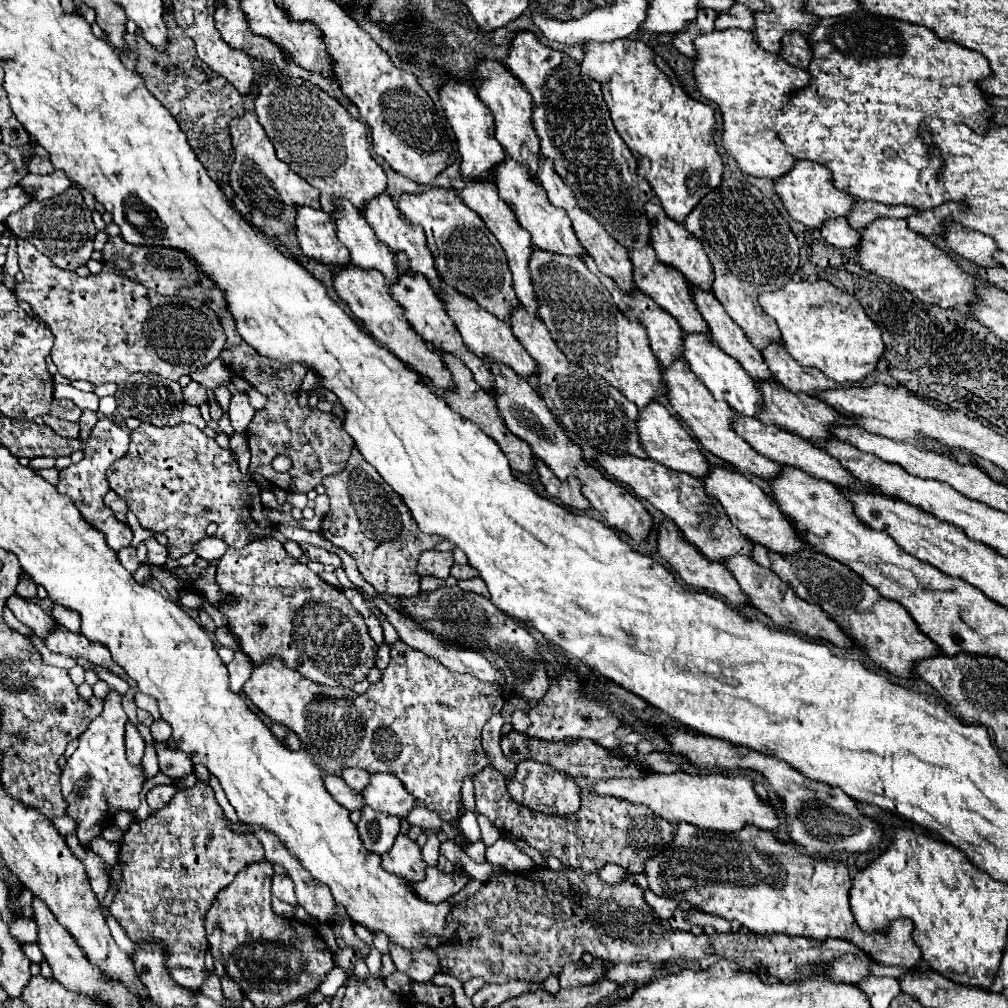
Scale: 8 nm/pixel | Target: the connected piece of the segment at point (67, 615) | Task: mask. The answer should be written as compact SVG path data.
M54 604L54 608L52 608L52 616L54 616L64 628L68 628L70 632L80 634L80 614L78 614L78 612Z

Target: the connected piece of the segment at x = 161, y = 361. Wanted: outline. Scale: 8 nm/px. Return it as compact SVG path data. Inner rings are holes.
M18 240L18 260L24 280L16 282L16 296L30 304L32 312L52 330L52 362L56 364L58 374L72 382L86 380L94 386L106 382L120 384L134 372L152 372L168 380L178 380L182 374L192 374L196 368L218 358L226 344L218 316L204 302L162 296L148 290L140 282L120 274L112 262L106 262L102 272L82 278L74 270L58 268L48 256L24 240Z

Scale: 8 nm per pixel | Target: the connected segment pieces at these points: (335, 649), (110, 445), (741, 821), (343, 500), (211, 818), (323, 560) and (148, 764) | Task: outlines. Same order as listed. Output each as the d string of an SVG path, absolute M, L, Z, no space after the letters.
M268 538L256 540L240 550L230 548L218 560L218 584L222 592L232 592L236 596L236 604L224 604L220 610L228 616L228 626L236 632L242 652L254 664L262 664L262 660L268 656L278 654L288 668L298 670L312 682L332 688L354 686L356 682L364 680L368 670L374 666L374 654L378 646L370 638L362 615L346 600L342 590L332 588L322 578L320 590L314 590L318 586L318 576L306 564L288 556L282 542Z
M100 418L94 428L98 430L98 436L90 436L88 440L84 440L84 458L78 464L72 464L72 466L60 470L58 492L66 494L68 498L74 500L74 504L80 510L80 514L84 516L84 520L106 536L106 544L112 550L120 550L120 548L124 548L124 546L128 546L132 542L132 530L126 524L120 524L114 518L110 508L106 508L102 504L102 496L108 492L106 490L106 470L110 468L110 464L114 460L126 456L130 436L128 436L128 432L124 432L120 426L116 426L108 418Z
M652 774L642 778L612 778L608 782L600 780L594 784L596 794L616 796L634 804L648 804L654 814L670 820L672 824L688 822L702 830L714 832L738 832L746 824L758 826L762 830L776 830L778 808L754 792L754 782L750 776L724 776L724 774Z
M356 446L346 468L340 474L326 476L322 486L330 498L330 510L322 520L322 534L356 560L364 580L380 594L416 596L420 592L420 576L416 572L418 558L442 542L442 538L420 532L408 506L382 480L376 468L364 460Z
M200 782L188 792L176 792L162 810L150 814L146 820L132 822L124 834L124 840L120 842L122 884L114 896L114 902L110 904L110 914L118 920L136 946L164 948L166 970L180 986L190 990L198 990L204 982L204 954L208 948L204 938L204 916L208 908L212 906L216 894L224 890L240 870L264 858L260 840L252 834L234 832L224 818L224 810L216 802L212 786L208 782Z
M300 544L302 546L302 550L304 550L304 554L310 558L310 560L314 560L314 562L320 562L320 564L324 564L324 566L334 566L334 568L340 568L342 566L342 562L340 562L340 558L338 558L338 554L334 554L334 552L328 552L328 550L324 550L324 548L316 548L316 546L312 546L312 544Z
M146 744L144 757L142 758L146 779L154 777L159 772L159 764L156 752L153 746Z

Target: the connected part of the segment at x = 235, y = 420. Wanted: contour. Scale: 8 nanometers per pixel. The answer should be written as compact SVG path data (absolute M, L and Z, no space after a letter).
M234 394L232 400L230 400L228 414L230 414L234 430L236 432L246 432L246 426L248 426L248 422L254 416L254 408L250 406L248 396L246 394Z

